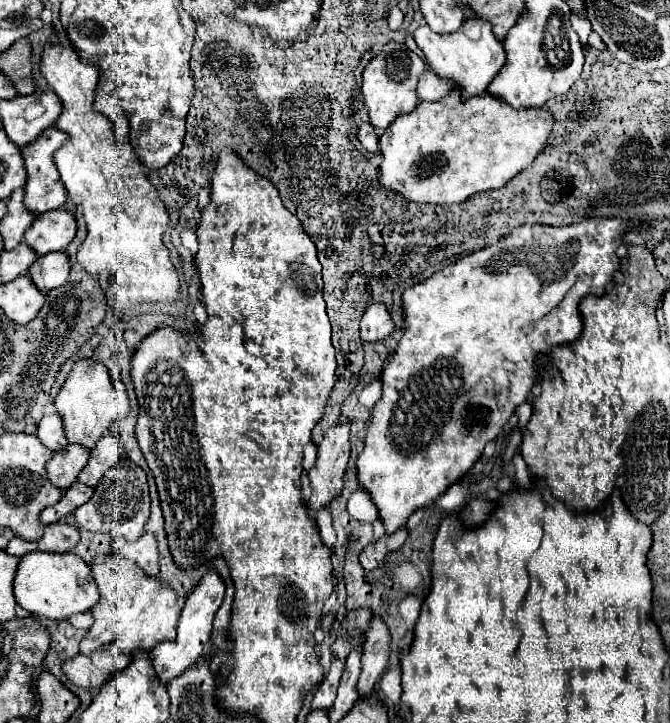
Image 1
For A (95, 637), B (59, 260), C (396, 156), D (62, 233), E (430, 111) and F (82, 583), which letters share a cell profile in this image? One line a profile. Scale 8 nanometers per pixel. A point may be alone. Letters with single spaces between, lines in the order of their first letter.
A
B
C E
D
F

